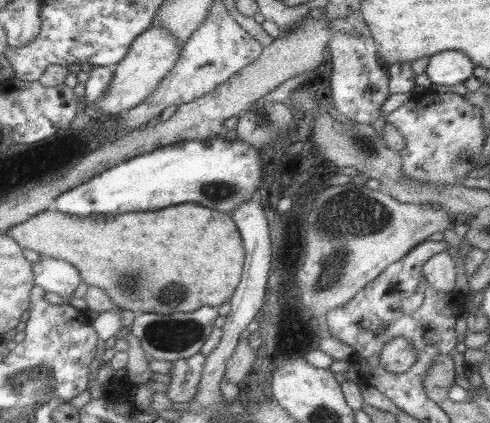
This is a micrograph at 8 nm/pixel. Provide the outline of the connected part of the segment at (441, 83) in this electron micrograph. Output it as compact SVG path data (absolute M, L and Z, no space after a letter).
M441 51L429 56L424 73L435 88L461 90L474 66L464 52Z

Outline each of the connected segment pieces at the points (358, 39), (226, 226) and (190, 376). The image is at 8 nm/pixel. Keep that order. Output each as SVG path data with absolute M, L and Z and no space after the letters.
M333 32L328 47L332 58L330 92L337 112L359 124L373 124L380 116L379 108L390 95L389 77L375 56L378 44L369 35Z
M177 204L155 212L125 212L115 216L79 218L57 211L39 212L3 234L11 237L23 250L32 250L40 259L49 258L69 262L87 286L96 286L109 300L123 310L137 313L193 312L200 306L219 306L230 299L240 282L243 268L241 238L233 220L221 212L199 204Z
M200 353L173 360L166 373L171 377L165 396L171 402L190 402L198 393L206 356Z

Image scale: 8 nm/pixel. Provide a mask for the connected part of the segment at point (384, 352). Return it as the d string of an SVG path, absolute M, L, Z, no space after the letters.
M397 336L397 338L383 344L378 361L387 372L399 374L407 372L415 359L416 352L415 348L411 346L411 342Z

